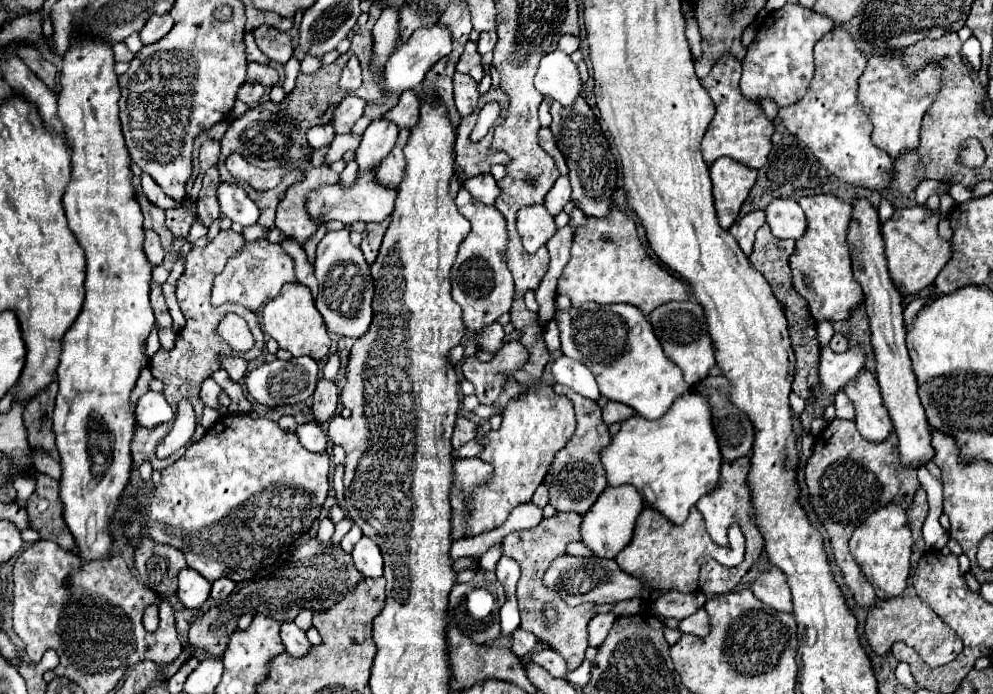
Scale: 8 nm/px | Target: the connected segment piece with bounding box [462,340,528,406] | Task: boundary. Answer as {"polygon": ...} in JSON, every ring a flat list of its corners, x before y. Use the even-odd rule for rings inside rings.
{"polygon":[[512,340,504,344,500,352,496,352,492,362,478,362,474,356,468,356,462,364,462,372,464,378,474,384,474,394,478,396,480,404,490,406,500,394,504,382,514,370,524,366,526,358,526,348,522,348,520,342]]}

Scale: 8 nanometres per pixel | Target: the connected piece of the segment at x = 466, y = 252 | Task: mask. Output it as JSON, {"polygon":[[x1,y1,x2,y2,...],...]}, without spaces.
{"polygon":[[460,190,456,194,456,206,458,212,472,224,472,230,460,244,458,258,452,266,452,298,462,306,462,320,466,324,466,330,470,334,478,334,486,324,492,324,512,306,514,282,504,262,506,222,494,206,482,206,482,202,474,202,466,190]]}

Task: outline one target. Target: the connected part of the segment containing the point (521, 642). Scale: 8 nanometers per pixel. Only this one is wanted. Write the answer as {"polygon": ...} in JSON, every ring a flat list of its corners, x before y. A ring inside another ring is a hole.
{"polygon":[[518,628,514,634,512,634,512,652,516,656,526,656,528,652,532,652,538,644,538,638,532,634,532,632,526,632,522,628]]}

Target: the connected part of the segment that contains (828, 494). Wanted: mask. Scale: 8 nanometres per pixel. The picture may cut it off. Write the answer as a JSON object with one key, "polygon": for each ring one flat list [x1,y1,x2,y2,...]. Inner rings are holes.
{"polygon":[[834,418,826,426,826,430,816,438,814,452,806,462,806,484,810,490,810,502,814,506,814,512,828,530,836,564,840,566,846,584,854,592,856,604,870,608,876,602,876,594,868,584,866,576,862,574,858,562,850,554,848,540,854,528,864,518,884,508,886,504,898,504,902,508,908,508,914,500,916,490,920,488,918,478,902,470,896,434,892,432,888,440,876,444,862,438,856,432,856,424,852,420]]}

